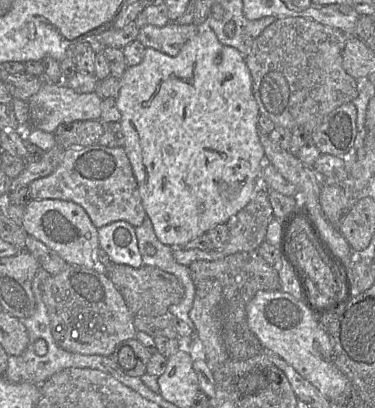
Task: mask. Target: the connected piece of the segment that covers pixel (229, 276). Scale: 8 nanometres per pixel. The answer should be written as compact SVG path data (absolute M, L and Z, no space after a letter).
M257 251L239 252L215 261L198 260L188 266L190 276L196 282L214 279L222 286L221 330L229 360L246 360L264 348L249 328L246 308L258 291L280 290L280 279L273 265L267 263Z

